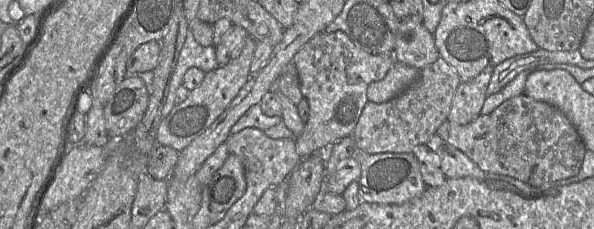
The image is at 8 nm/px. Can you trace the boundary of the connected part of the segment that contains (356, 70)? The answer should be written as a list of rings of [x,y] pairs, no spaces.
[[[343,31],[321,32],[312,37],[294,55],[300,90],[309,103],[309,118],[302,134],[295,138],[296,151],[302,158],[329,147],[352,135],[366,103],[367,87],[382,80],[394,63],[394,55],[373,55],[358,47]]]

